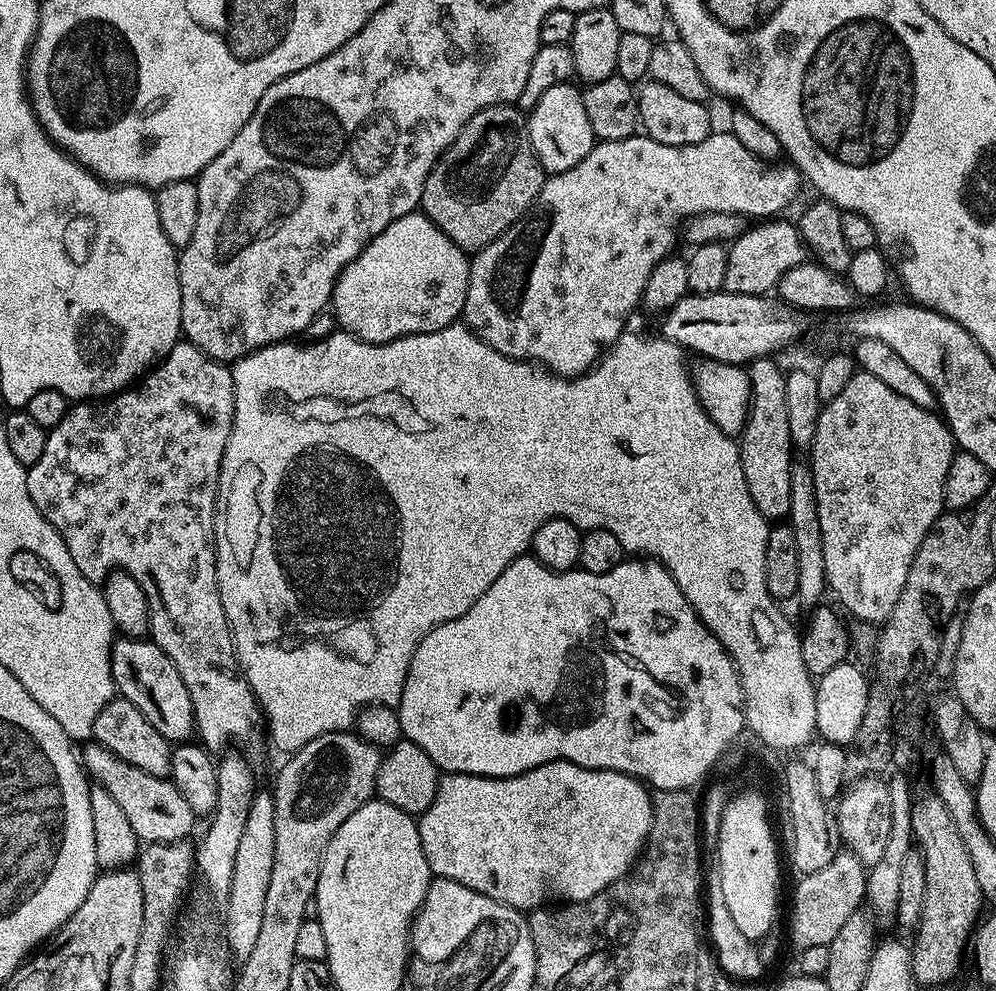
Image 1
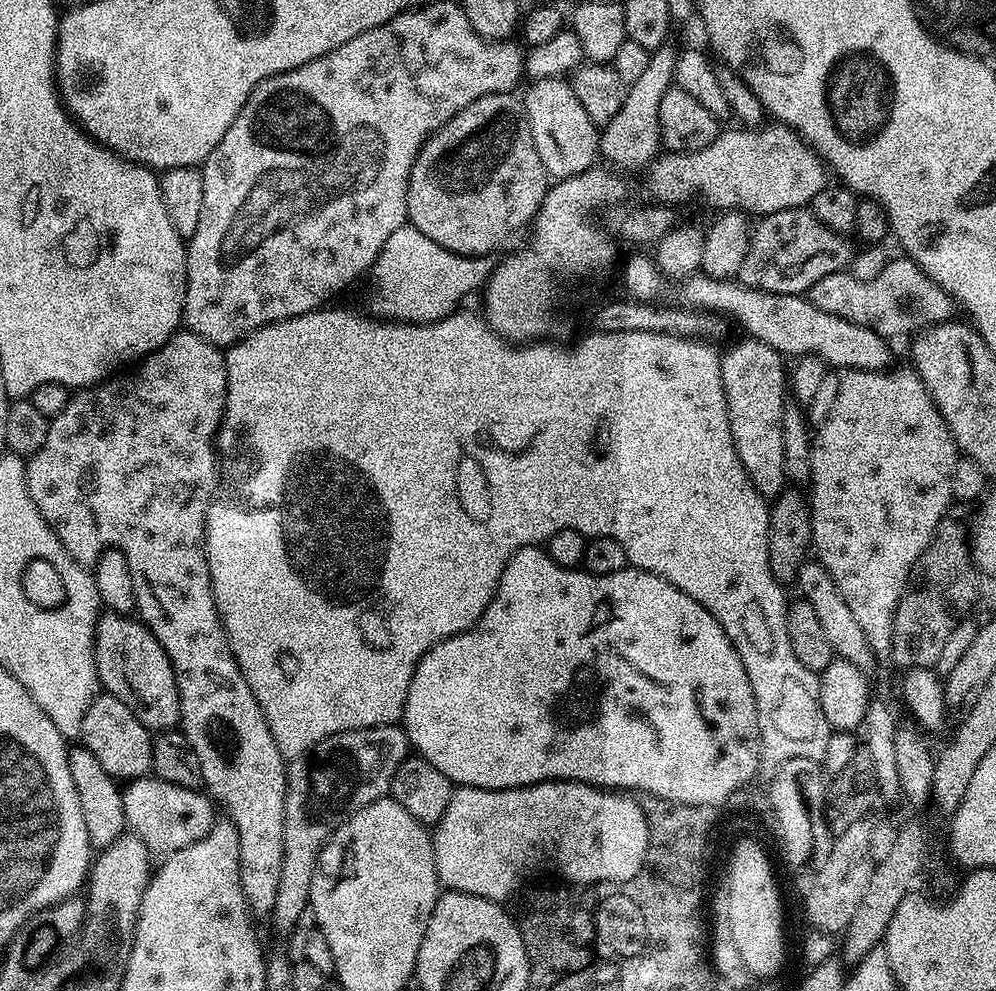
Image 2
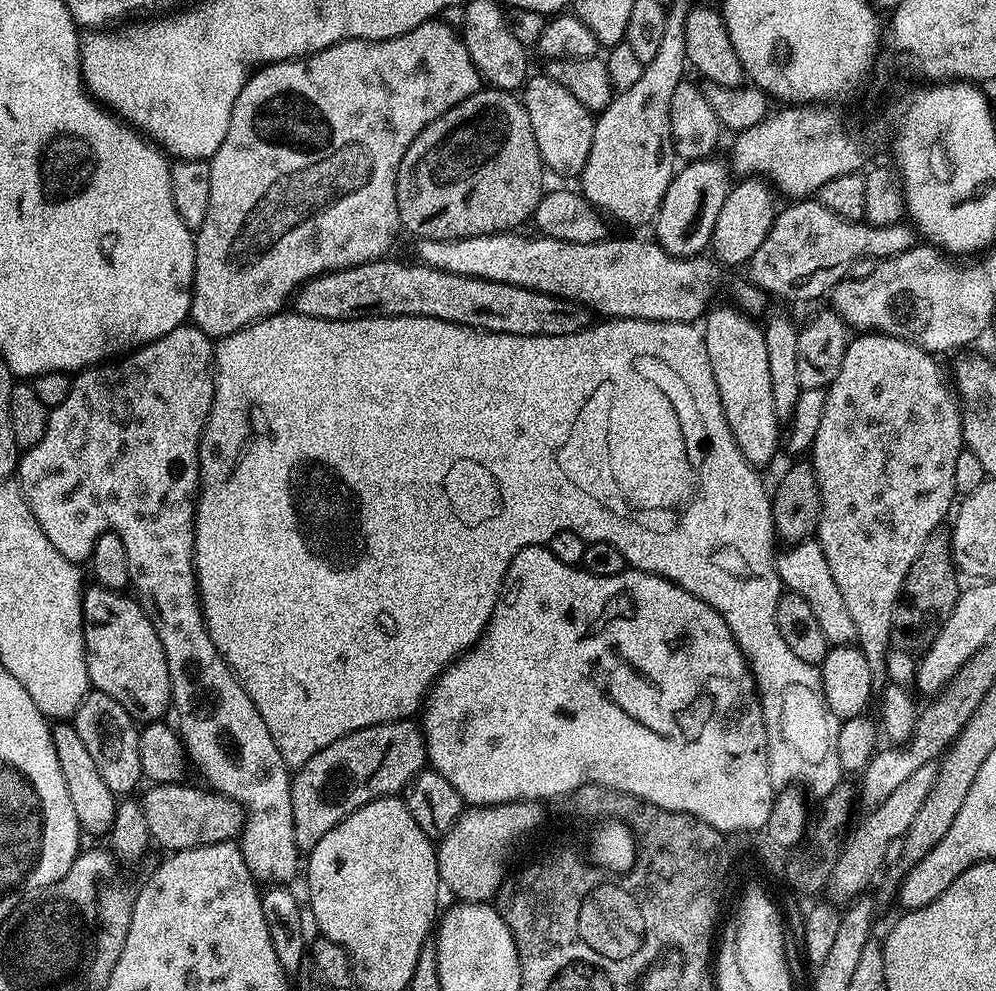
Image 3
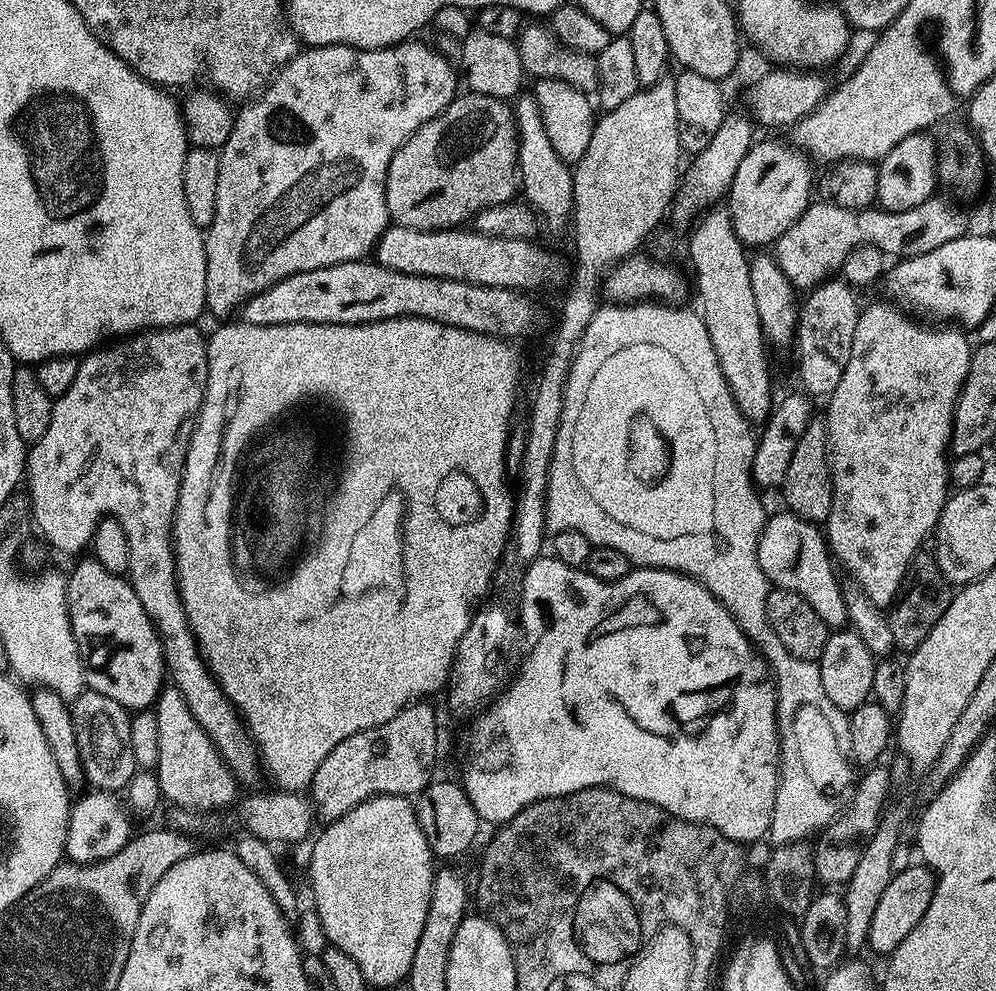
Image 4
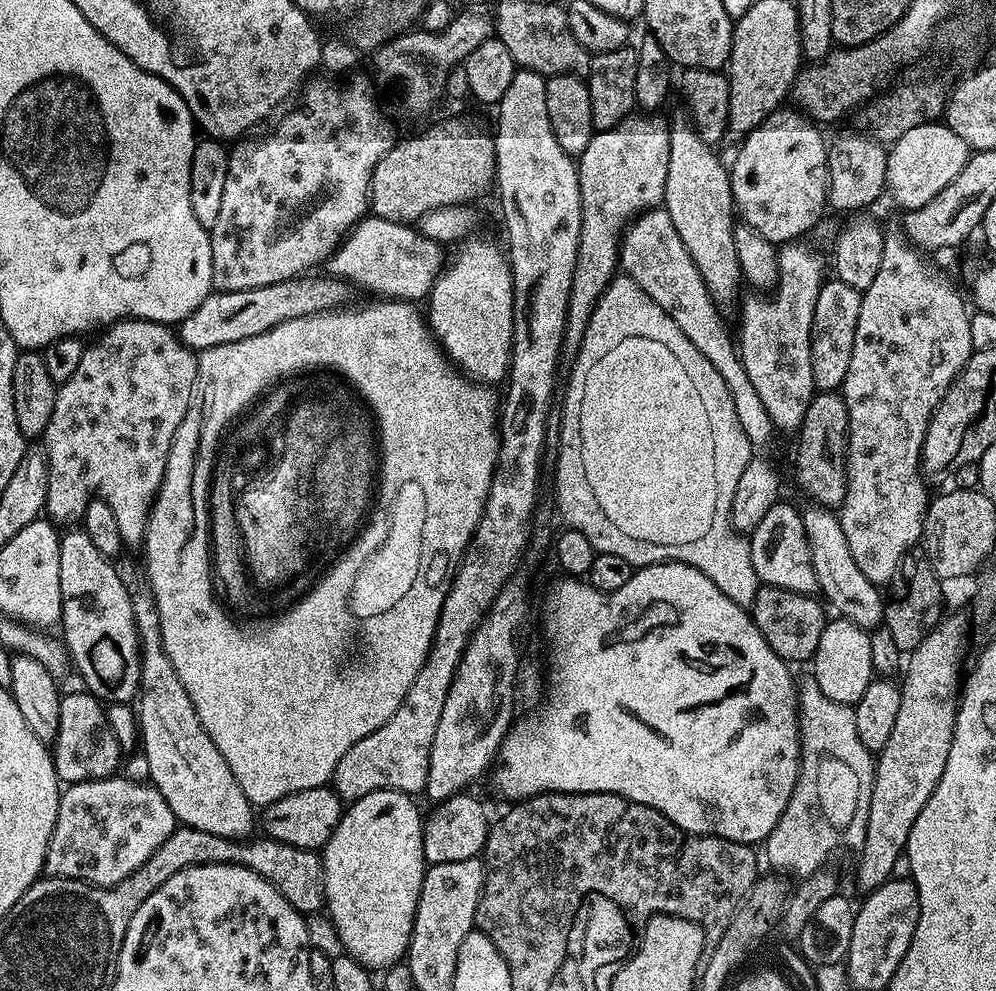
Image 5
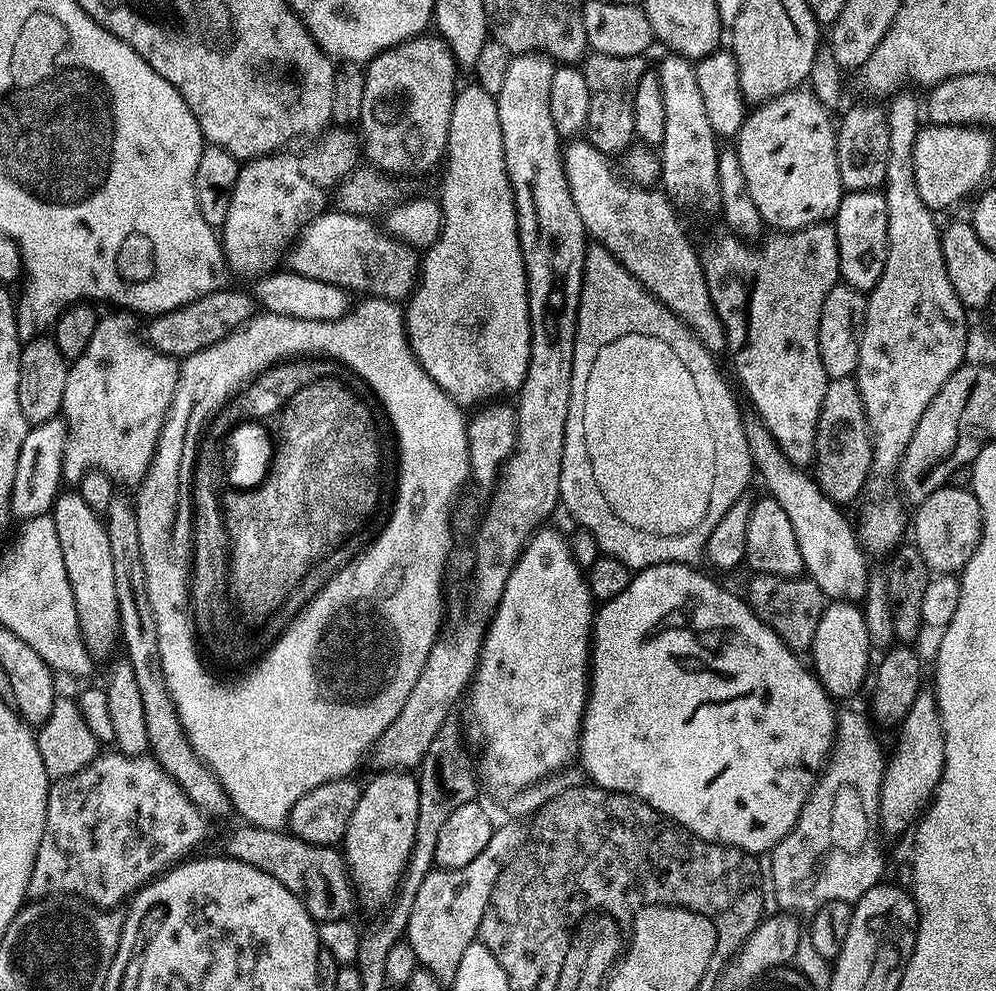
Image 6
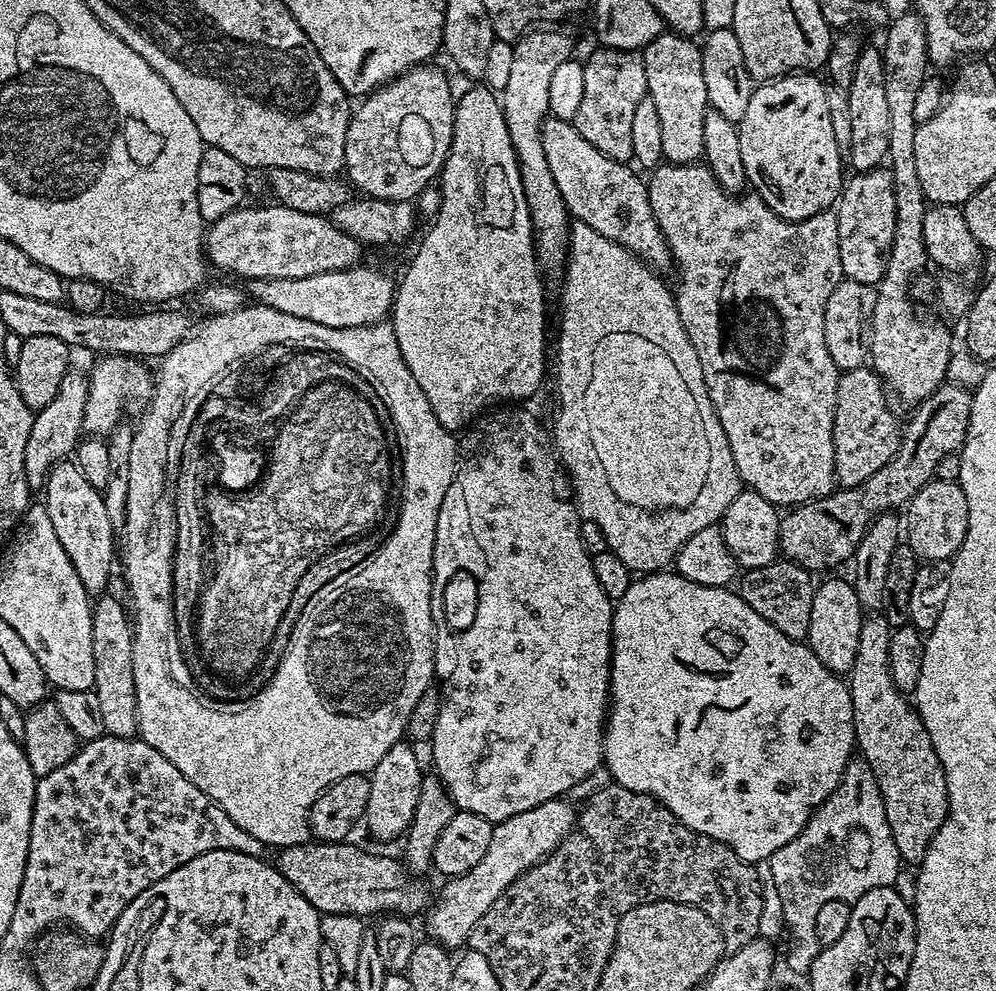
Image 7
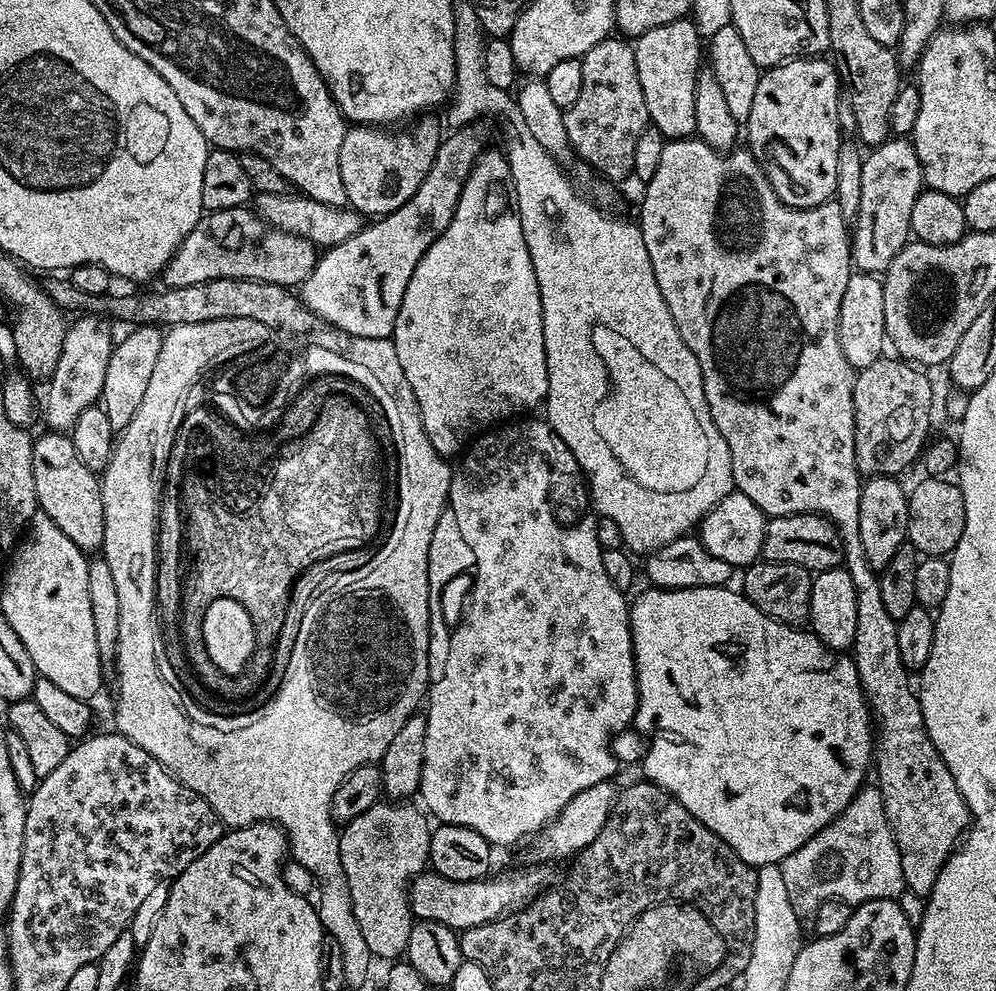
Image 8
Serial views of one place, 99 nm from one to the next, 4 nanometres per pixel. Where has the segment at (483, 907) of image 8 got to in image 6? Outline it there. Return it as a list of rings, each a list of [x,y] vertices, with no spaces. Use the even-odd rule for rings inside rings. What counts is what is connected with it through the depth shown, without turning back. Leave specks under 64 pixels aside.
[[[252,824],[239,826],[224,840],[223,855],[231,860],[246,862],[246,866],[254,866],[262,870],[262,874],[270,874],[270,878],[278,878],[302,906],[317,922],[348,920],[351,912],[358,908],[358,897],[344,863],[344,857],[335,847],[326,844],[302,842],[302,838],[292,835],[291,831],[279,828],[255,828]]]

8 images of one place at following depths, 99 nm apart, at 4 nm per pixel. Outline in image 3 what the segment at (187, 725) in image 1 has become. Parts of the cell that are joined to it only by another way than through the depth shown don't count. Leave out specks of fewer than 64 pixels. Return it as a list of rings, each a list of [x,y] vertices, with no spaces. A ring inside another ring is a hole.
[[[99,586],[85,587],[82,595],[86,670],[91,687],[114,698],[137,722],[161,719],[172,702],[170,670],[144,607],[131,595]]]

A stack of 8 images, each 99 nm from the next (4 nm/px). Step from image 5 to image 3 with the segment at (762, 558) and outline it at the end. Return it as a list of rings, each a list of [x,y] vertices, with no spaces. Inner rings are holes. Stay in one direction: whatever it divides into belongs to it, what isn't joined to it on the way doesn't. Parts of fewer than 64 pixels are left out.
[[[809,538],[799,544],[789,544],[776,557],[776,572],[785,589],[802,598],[810,606],[811,612],[818,618],[818,623],[832,646],[852,646],[857,643],[854,617],[834,583],[834,574],[830,574],[830,565],[826,563],[826,554],[822,554],[819,540]]]

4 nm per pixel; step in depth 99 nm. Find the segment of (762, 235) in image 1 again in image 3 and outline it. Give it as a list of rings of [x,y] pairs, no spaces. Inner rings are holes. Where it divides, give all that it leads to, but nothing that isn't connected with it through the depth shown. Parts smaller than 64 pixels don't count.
[[[800,198],[789,204],[792,204],[789,208],[781,207],[777,211],[774,222],[770,226],[770,234],[766,234],[762,246],[754,250],[746,265],[747,279],[757,284],[772,298],[781,296],[784,300],[816,300],[819,296],[827,297],[835,284],[851,273],[854,262],[858,258],[873,256],[879,262],[902,254],[916,247],[918,243],[918,233],[908,222],[901,222],[894,226],[874,226],[867,222],[847,220],[834,214],[834,210],[826,210],[826,206],[822,206],[816,198]]]

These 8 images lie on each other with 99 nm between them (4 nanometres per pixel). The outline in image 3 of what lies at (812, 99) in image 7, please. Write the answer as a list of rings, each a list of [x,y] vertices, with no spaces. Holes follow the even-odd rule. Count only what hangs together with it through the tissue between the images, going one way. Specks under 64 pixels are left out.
[[[744,178],[733,183],[726,202],[722,202],[722,210],[718,210],[718,222],[714,222],[711,255],[724,264],[747,265],[754,250],[758,250],[758,246],[762,246],[762,242],[766,239],[766,234],[770,234],[770,226],[778,211],[776,199],[778,199],[777,193],[763,178]]]

